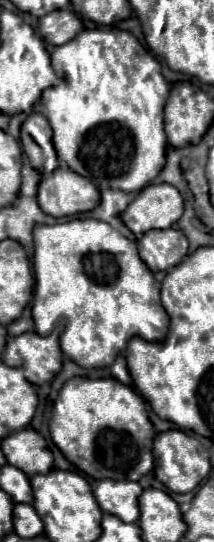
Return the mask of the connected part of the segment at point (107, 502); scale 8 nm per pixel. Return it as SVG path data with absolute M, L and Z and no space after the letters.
M102 479L94 487L94 497L100 509L104 513L120 517L126 523L134 523L140 515L140 509L138 509L140 493L142 493L142 487L130 481Z

